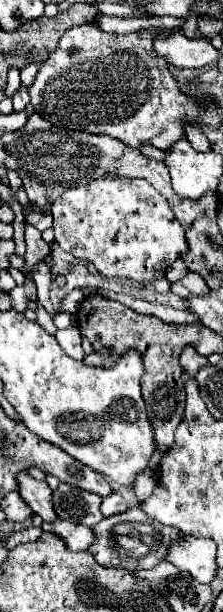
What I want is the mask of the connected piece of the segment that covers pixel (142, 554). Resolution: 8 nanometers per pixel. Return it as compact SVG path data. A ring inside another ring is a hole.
M131 507L125 513L113 515L113 517L103 517L97 525L91 527L95 541L89 545L89 553L97 559L99 565L103 567L121 567L127 571L139 571L139 569L151 569L159 561L165 559L165 549L169 549L169 541L177 537L177 529L161 525L161 523L147 523L147 515L143 509Z

